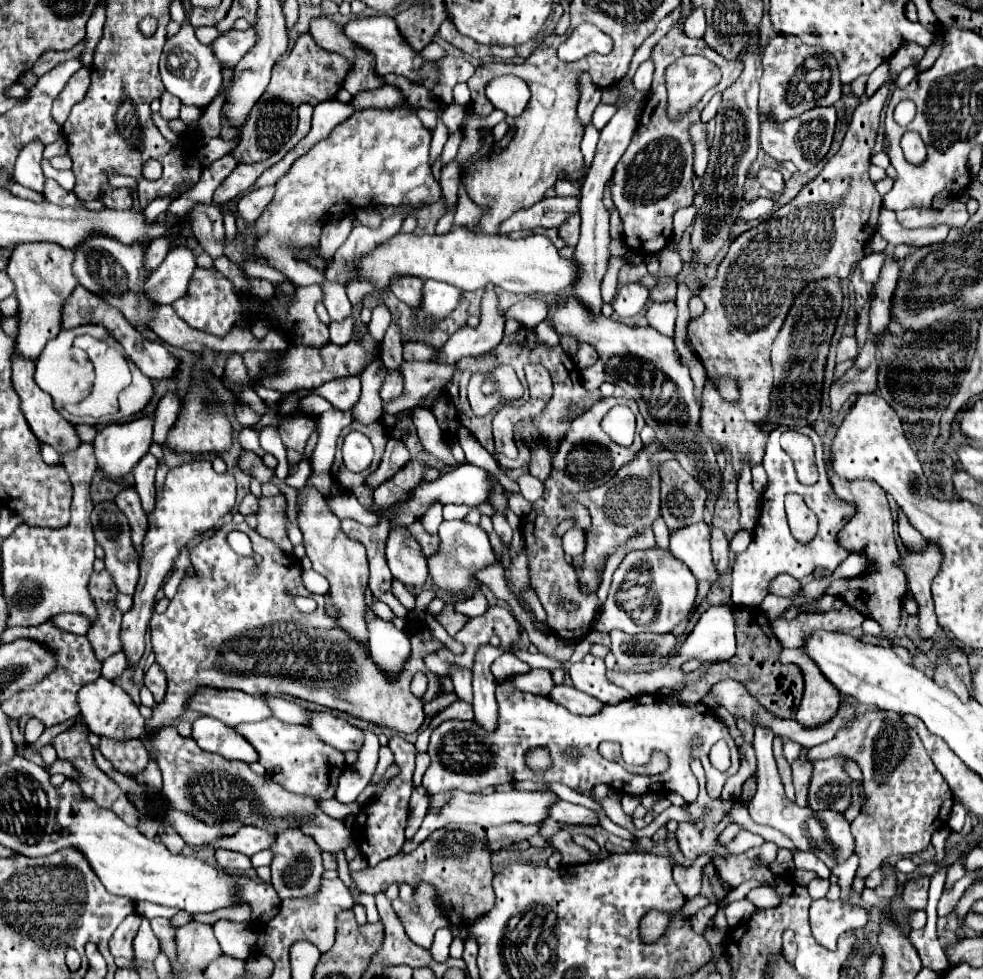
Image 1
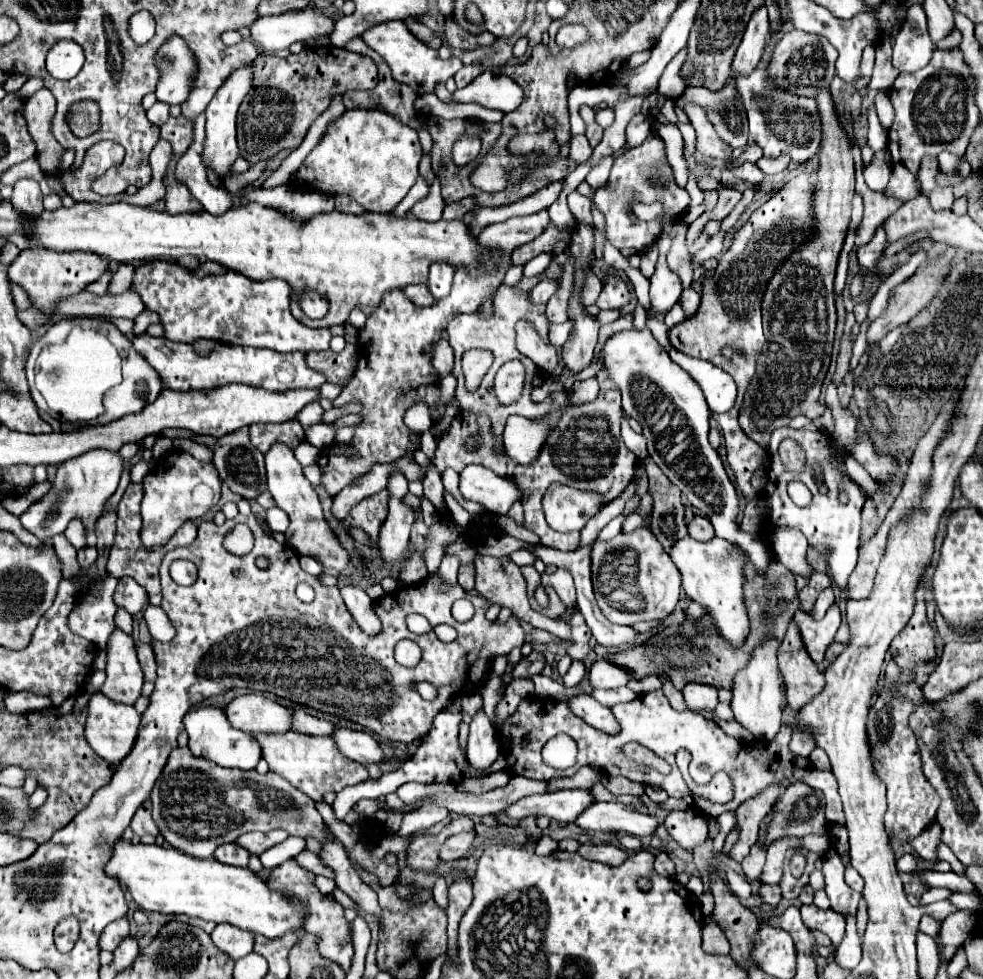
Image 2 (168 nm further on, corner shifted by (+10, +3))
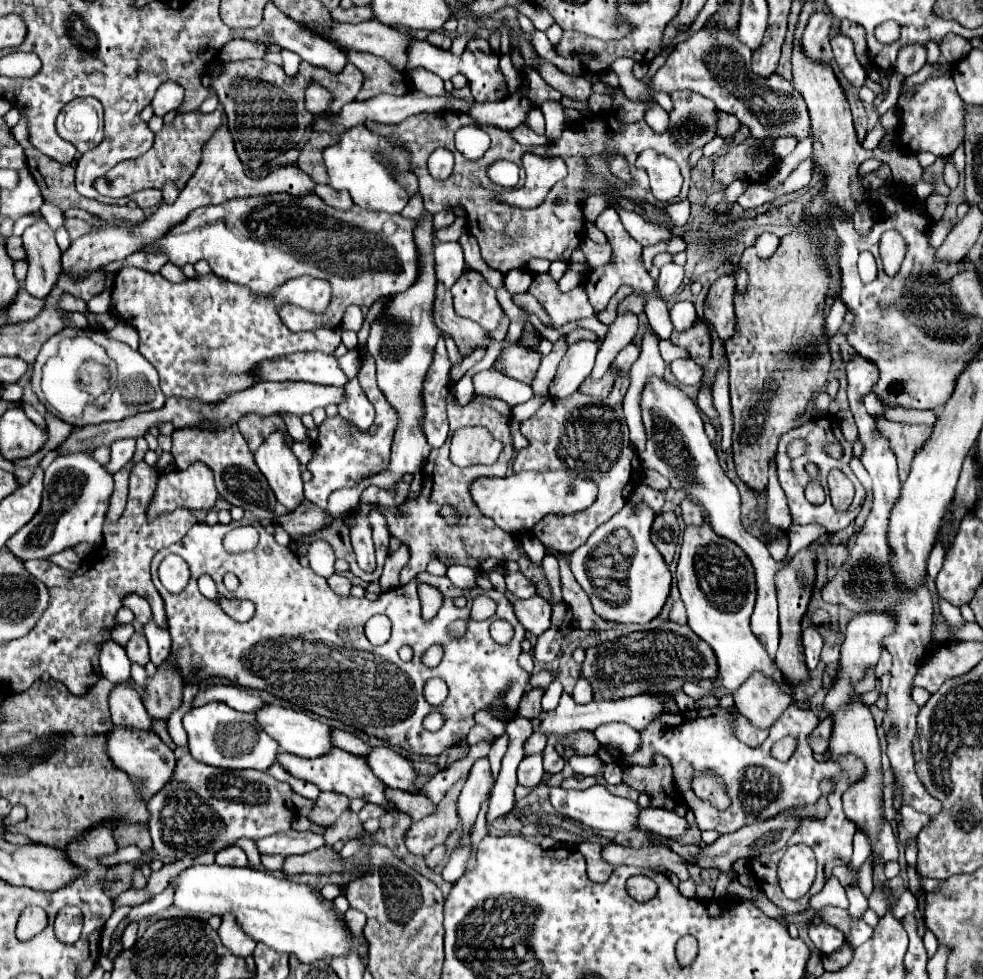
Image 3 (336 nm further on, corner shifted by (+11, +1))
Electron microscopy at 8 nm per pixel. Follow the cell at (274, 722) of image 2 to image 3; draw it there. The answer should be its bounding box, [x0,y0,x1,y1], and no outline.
[255,704,333,758]

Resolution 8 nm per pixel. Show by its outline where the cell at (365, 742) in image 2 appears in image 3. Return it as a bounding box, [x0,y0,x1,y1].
[365,748,419,794]

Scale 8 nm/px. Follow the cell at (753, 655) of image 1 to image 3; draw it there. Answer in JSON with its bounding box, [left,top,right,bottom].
[581,622,717,700]

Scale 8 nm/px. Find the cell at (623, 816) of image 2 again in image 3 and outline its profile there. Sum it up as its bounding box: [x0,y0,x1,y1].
[635,808,689,838]

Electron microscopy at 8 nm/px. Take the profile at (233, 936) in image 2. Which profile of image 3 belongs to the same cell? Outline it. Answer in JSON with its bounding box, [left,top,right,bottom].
[219,916,255,958]

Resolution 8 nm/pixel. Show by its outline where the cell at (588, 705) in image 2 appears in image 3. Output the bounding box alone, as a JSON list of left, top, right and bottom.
[595,724,639,754]

